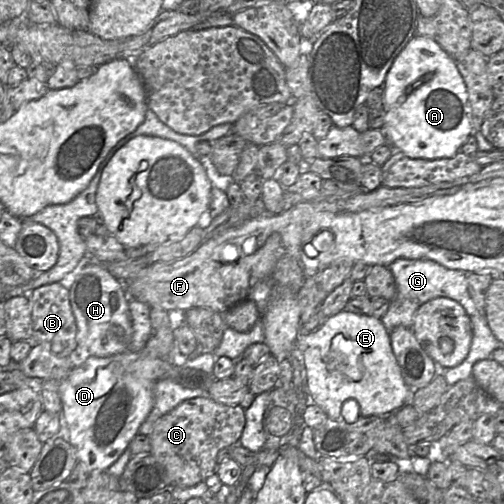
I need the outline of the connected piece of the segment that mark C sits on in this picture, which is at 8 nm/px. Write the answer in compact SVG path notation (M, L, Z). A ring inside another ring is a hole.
M209 396L181 402L154 424L150 438L152 454L165 468L169 487L191 487L216 473L217 455L223 448L239 442L245 427L245 409L224 405Z

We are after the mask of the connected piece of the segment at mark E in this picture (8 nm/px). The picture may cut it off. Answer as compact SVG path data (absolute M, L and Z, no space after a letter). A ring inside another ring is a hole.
M342 310L342 311L338 312L337 314L332 315L329 318L327 318L316 330L312 331L311 333L309 333L309 334L300 334L299 333L297 336L297 339L296 339L296 347L298 347L304 353L305 367L306 367L306 371L307 371L307 385L308 385L308 392L309 392L309 397L311 399L311 402L320 406L326 412L326 414L328 415L328 417L330 419L337 420L337 421L343 420L342 407L343 407L343 404L348 400L355 400L357 402L358 407L359 407L359 415L361 415L361 416L368 417L368 416L377 416L377 415L384 415L384 414L393 414L395 411L402 408L406 404L406 398L411 391L417 391L417 390L411 390L406 385L406 383L403 379L402 373L401 373L401 369L397 363L397 360L395 358L395 355L394 355L392 347L391 347L390 334L386 330L381 319L375 318L373 316L368 316L368 315L364 315L364 314L356 314L356 313Z

